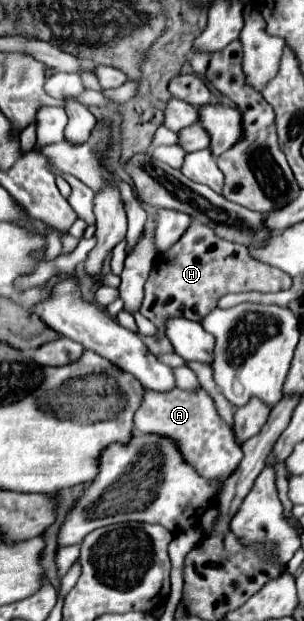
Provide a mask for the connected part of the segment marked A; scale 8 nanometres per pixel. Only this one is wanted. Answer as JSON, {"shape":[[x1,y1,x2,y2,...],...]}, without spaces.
{"shape":[[143,389,143,401,133,417,135,429,139,433,159,433,167,435,179,443,183,457,195,465,199,475,207,479,227,479,231,471,243,459,243,453,233,437,233,429,227,423,221,423,221,417,215,411,213,399,203,389,171,389,165,393]]}

